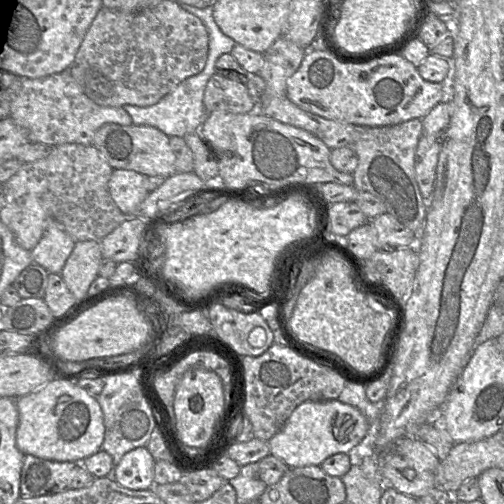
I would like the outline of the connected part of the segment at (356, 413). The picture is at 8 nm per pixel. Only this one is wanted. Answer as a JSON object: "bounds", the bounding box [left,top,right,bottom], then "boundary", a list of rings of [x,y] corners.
{"bounds":[268,400,368,468],"boundary":[[[336,400],[305,401],[298,405],[283,427],[268,441],[270,454],[281,459],[289,468],[310,465],[320,466],[322,462],[337,453],[349,453],[362,443],[368,432],[366,417],[355,407]]]}

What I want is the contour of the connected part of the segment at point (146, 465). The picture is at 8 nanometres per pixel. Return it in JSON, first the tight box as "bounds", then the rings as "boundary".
{"bounds":[112,447,154,490],"boundary":[[[146,447],[127,452],[114,466],[112,478],[122,487],[130,490],[146,490],[154,485],[154,463]]]}

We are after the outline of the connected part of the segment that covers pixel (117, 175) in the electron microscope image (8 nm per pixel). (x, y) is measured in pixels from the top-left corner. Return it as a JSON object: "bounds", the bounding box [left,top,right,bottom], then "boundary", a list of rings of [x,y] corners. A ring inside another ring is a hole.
{"bounds":[108,169,148,217],"boundary":[[[114,169],[108,188],[110,195],[118,208],[127,217],[136,216],[138,206],[148,196],[144,180],[148,176],[132,170]]]}

